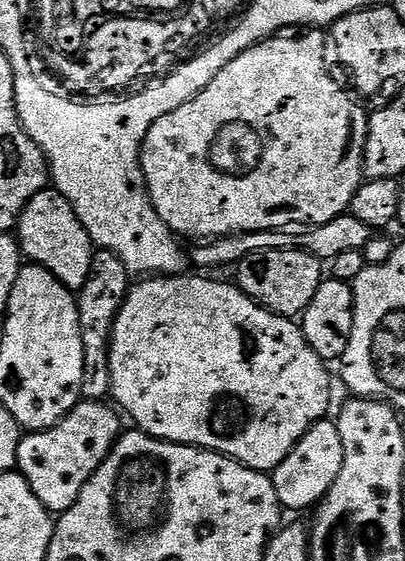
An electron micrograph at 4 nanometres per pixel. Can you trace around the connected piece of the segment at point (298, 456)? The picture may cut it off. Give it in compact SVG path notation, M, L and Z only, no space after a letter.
M329 418L316 420L307 430L307 434L303 434L303 438L299 438L299 442L291 450L291 454L287 454L287 458L283 458L283 462L279 462L279 466L273 469L271 473L275 494L279 498L282 509L309 507L309 509L312 509L320 504L325 499L325 495L331 490L331 486L335 482L335 478L342 466L343 438L339 438L339 430L336 423Z

